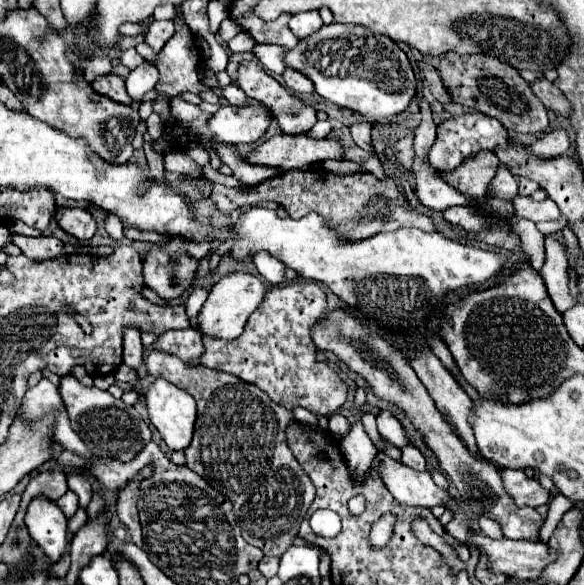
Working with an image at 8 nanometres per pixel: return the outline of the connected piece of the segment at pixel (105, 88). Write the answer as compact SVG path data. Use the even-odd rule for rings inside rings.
M108 73L108 75L100 75L92 81L92 87L96 89L96 93L102 93L106 97L112 97L114 101L118 103L124 103L124 105L130 105L132 99L128 97L126 93L126 87L124 87L124 79L114 75L114 73Z

